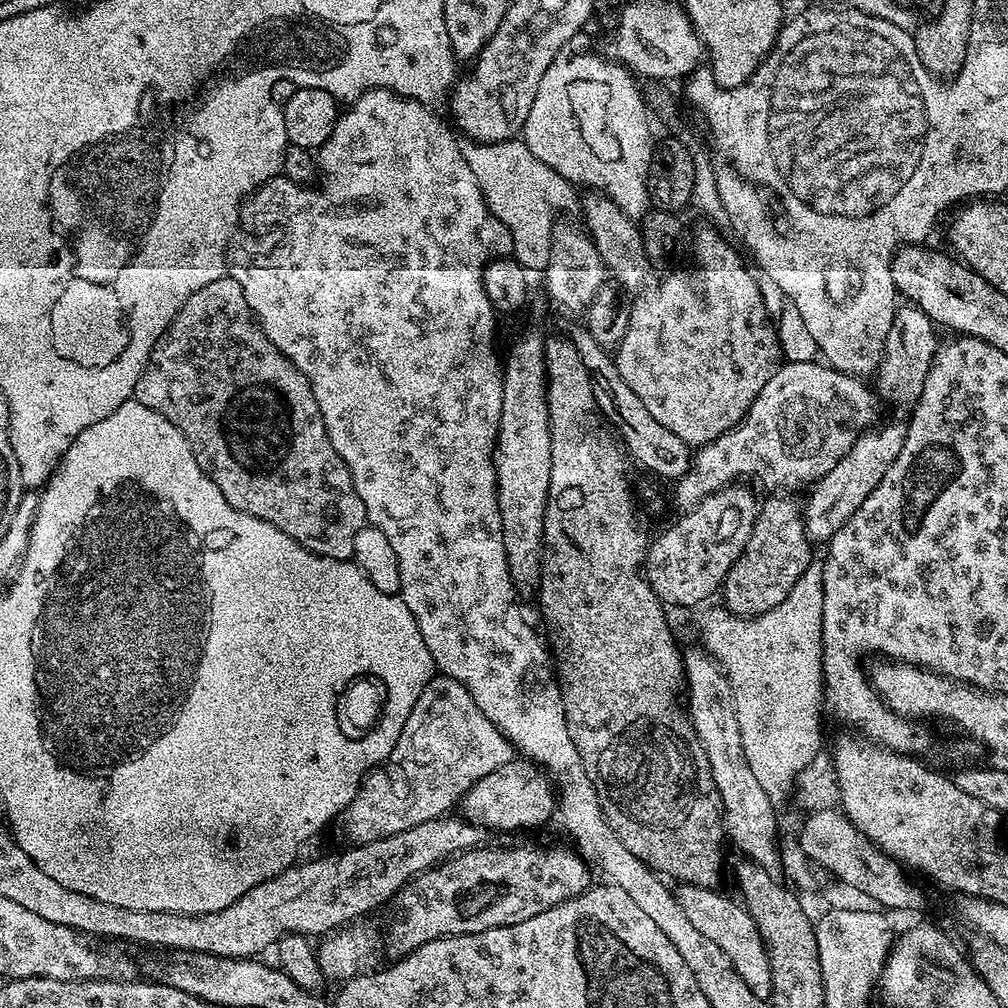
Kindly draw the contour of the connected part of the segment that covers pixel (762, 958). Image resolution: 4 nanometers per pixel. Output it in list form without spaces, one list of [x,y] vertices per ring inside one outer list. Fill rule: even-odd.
[[[680,884],[678,899],[680,905],[686,910],[686,918],[690,918],[691,925],[700,934],[704,934],[706,938],[710,938],[711,941],[718,944],[733,969],[758,998],[768,1000],[772,995],[772,975],[770,974],[768,951],[762,942],[758,926],[743,903],[737,902],[735,899],[732,901],[730,897],[723,896],[722,893],[723,891],[714,888]]]

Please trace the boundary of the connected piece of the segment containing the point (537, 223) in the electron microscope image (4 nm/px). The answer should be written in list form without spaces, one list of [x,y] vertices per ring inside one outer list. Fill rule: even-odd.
[[[523,139],[481,144],[476,151],[480,152],[465,151],[464,157],[470,170],[474,170],[474,178],[478,178],[488,209],[510,230],[512,256],[526,270],[543,270],[550,262],[551,232],[558,220],[552,204],[574,203],[577,189],[546,162],[534,158]]]

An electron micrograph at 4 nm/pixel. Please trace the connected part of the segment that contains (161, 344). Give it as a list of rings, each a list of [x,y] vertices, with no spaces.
[[[225,274],[210,286],[202,286],[202,290],[194,290],[190,298],[178,310],[178,314],[170,322],[170,326],[158,338],[158,342],[152,348],[152,358],[144,367],[143,374],[138,378],[134,398],[142,406],[154,410],[166,417],[173,426],[190,442],[192,453],[196,456],[198,466],[222,490],[226,502],[234,506],[234,510],[242,510],[254,518],[262,518],[262,522],[270,522],[270,526],[278,526],[282,534],[290,534],[294,542],[298,542],[306,550],[310,550],[316,556],[325,556],[335,560],[352,560],[354,556],[354,538],[366,525],[368,515],[366,506],[362,506],[362,498],[358,498],[358,490],[354,490],[354,482],[346,462],[334,450],[334,442],[330,442],[330,434],[326,434],[326,426],[322,418],[322,410],[318,410],[318,402],[314,398],[314,390],[310,390],[310,382],[294,362],[262,330],[262,326],[256,321],[256,316],[250,310],[246,302],[246,294],[242,294],[242,286],[234,282],[230,274]]]

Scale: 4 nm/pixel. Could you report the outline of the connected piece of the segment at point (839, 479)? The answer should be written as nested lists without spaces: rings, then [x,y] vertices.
[[[901,421],[874,429],[859,433],[847,455],[811,487],[809,491],[811,494],[802,506],[804,530],[809,541],[830,540],[833,533],[840,530],[849,520],[850,514],[854,514],[854,510],[873,492],[874,486],[881,481],[886,470],[897,460],[902,446],[905,445],[907,425]]]

